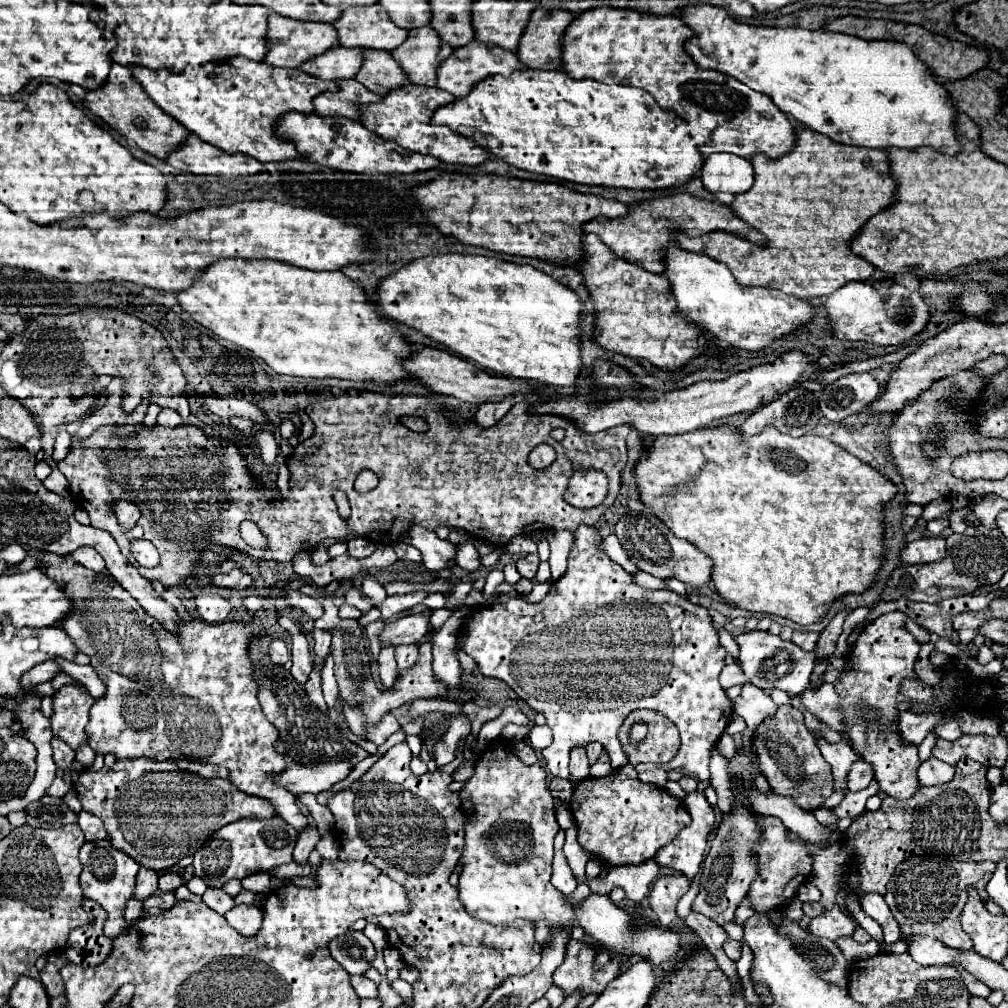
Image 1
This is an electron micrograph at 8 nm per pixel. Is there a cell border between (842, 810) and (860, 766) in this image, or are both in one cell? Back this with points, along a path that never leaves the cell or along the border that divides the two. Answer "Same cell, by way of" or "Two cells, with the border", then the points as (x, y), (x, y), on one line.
Two cells, with the border (848, 792), (857, 792), (866, 789), (869, 786), (869, 783), (871, 783), (871, 781), (873, 781), (873, 779), (875, 778)

